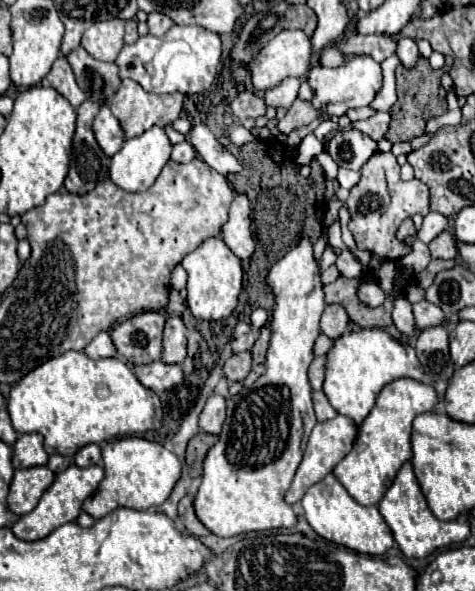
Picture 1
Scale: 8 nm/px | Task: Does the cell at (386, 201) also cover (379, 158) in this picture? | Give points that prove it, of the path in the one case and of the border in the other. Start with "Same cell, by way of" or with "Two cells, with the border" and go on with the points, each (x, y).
Same cell, by way of (383, 192)

